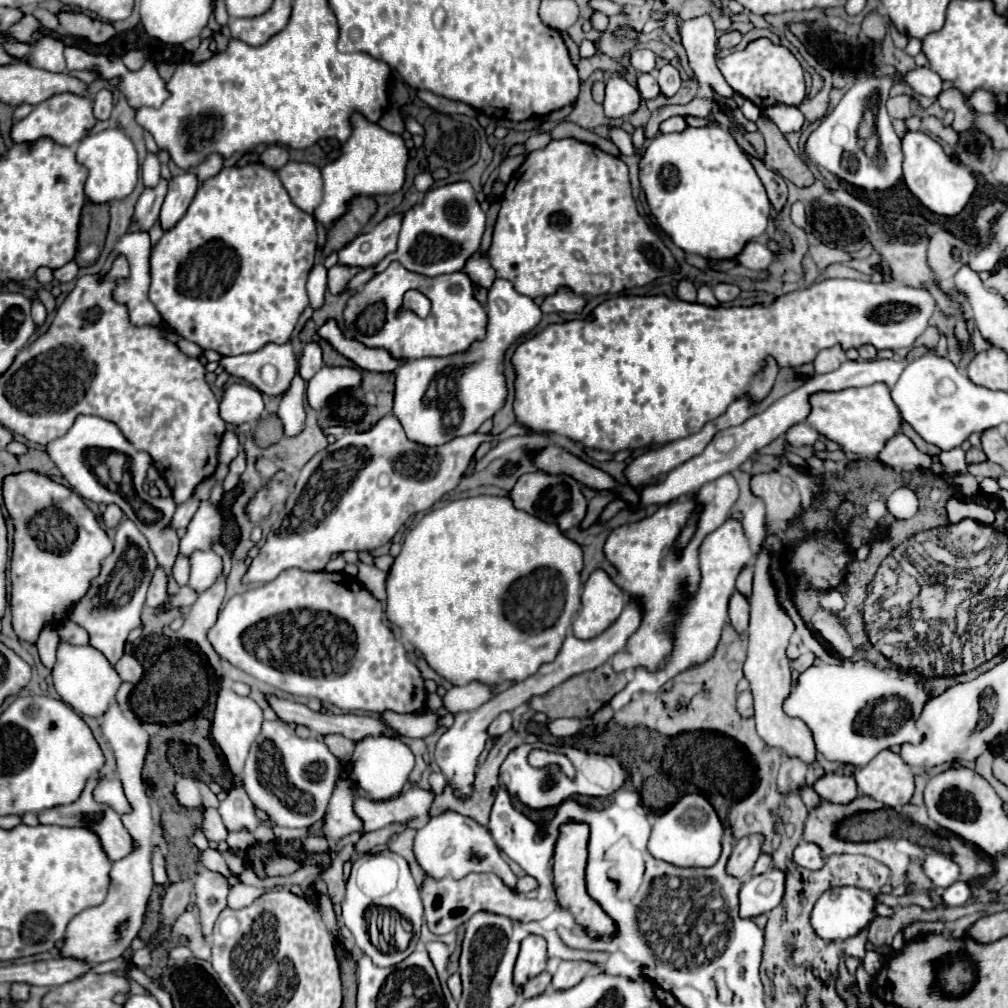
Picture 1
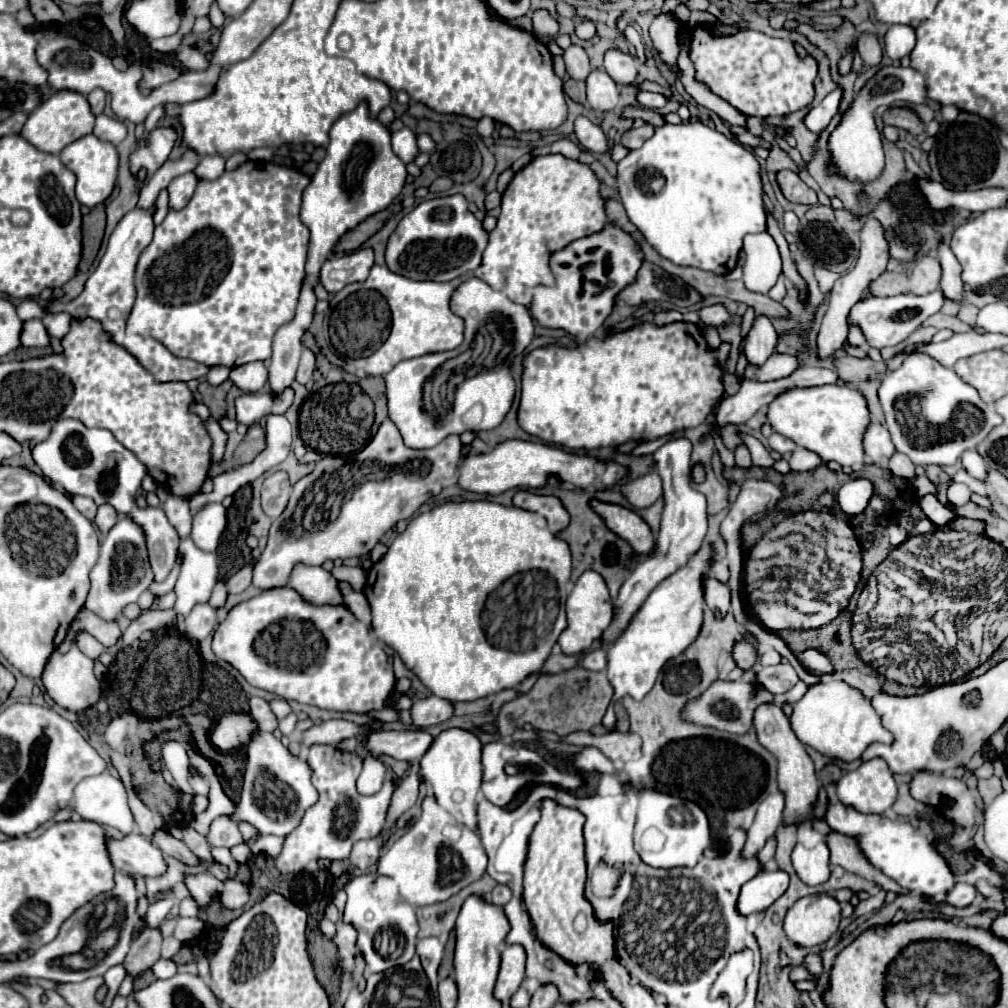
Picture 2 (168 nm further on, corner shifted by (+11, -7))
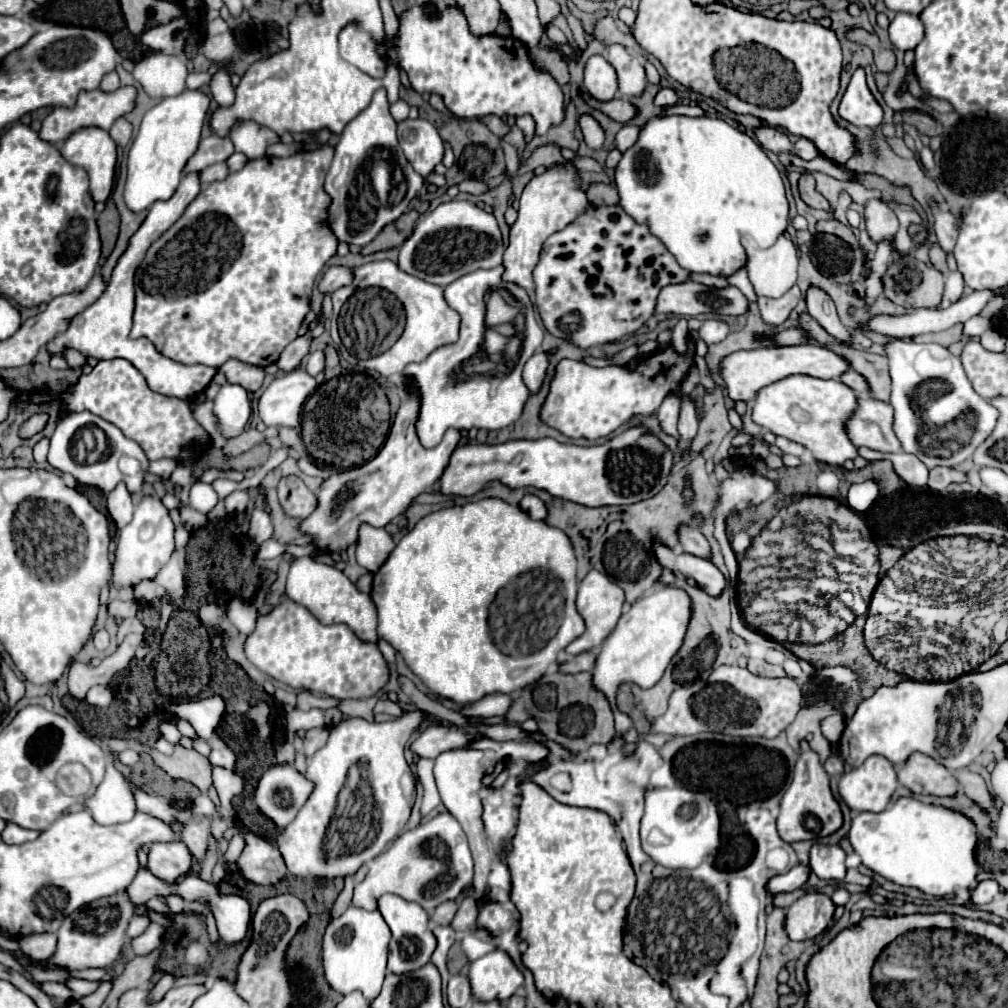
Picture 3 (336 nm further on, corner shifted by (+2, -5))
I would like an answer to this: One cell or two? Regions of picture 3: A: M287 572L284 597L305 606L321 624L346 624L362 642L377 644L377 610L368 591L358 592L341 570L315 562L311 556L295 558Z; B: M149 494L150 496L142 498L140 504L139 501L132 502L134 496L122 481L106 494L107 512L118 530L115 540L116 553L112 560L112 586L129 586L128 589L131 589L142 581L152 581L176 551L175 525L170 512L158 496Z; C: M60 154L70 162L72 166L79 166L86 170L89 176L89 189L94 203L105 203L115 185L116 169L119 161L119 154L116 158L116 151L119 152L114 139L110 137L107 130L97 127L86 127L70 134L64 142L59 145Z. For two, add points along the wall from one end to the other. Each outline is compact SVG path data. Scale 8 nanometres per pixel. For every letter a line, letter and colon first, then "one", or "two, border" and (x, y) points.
A: one
B: two, border (136, 502), (130, 520), (118, 530)
C: one

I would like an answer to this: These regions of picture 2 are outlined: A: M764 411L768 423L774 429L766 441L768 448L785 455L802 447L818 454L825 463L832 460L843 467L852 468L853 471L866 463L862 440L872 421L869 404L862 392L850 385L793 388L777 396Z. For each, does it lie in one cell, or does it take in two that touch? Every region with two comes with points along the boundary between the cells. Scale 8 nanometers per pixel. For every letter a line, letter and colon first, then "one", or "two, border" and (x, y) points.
A: two, border (773, 431), (788, 437), (798, 446)

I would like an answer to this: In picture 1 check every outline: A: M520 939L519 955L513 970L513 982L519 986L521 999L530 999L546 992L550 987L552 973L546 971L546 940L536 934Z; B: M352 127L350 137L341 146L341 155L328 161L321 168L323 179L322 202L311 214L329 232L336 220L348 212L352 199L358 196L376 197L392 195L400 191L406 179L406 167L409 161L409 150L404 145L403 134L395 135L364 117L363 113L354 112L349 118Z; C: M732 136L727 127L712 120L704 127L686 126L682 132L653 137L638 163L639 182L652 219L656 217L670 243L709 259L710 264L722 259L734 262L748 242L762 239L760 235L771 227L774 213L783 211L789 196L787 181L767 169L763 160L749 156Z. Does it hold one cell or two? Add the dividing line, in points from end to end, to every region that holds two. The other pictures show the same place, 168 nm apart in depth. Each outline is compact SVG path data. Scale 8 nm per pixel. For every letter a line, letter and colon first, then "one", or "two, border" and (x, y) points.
A: two, border (545, 971), (536, 974), (520, 989)
B: one
C: two, border (749, 156), (749, 160), (763, 185), (763, 189), (774, 212)

